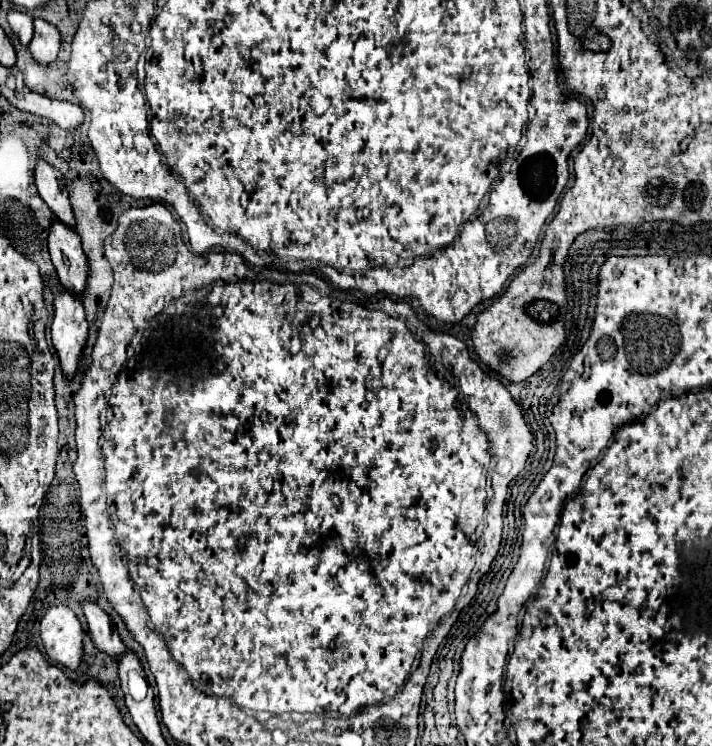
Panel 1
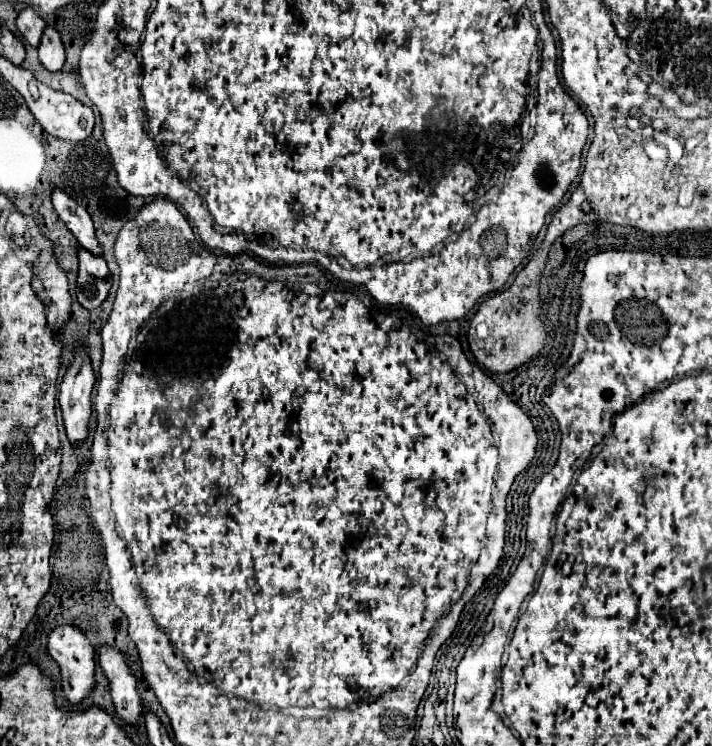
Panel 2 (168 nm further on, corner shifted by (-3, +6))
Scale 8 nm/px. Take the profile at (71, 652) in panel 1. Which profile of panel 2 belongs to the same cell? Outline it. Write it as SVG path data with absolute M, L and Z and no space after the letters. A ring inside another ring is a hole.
M60 624L48 634L48 652L62 672L62 690L70 702L80 702L94 684L94 646L72 624Z

